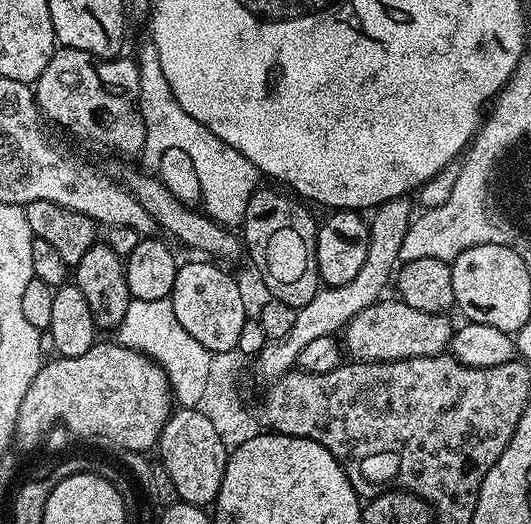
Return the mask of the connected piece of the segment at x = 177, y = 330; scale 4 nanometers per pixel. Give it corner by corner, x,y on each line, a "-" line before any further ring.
170,298
165,300
132,300
117,329
119,345
136,350
153,359
163,369
167,383
171,385
171,397
180,407
193,408
208,383
211,351
205,349
181,324
173,312

